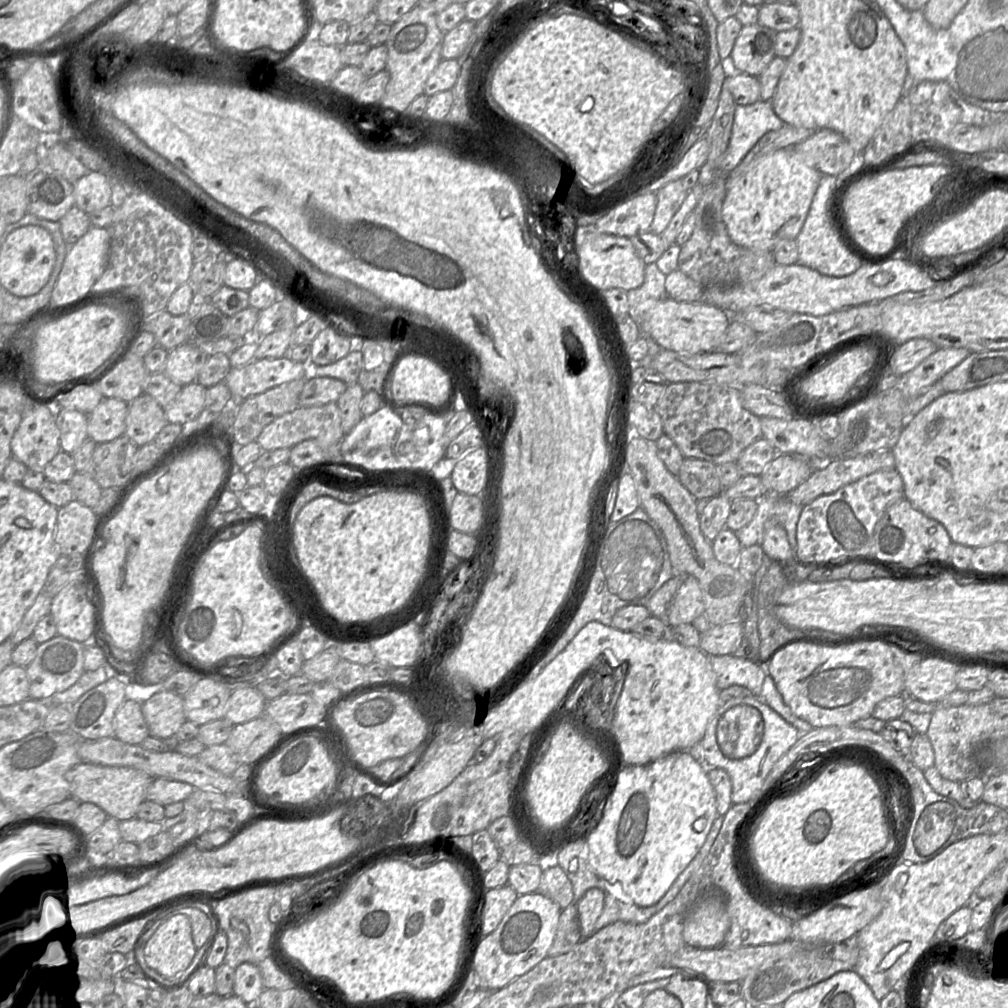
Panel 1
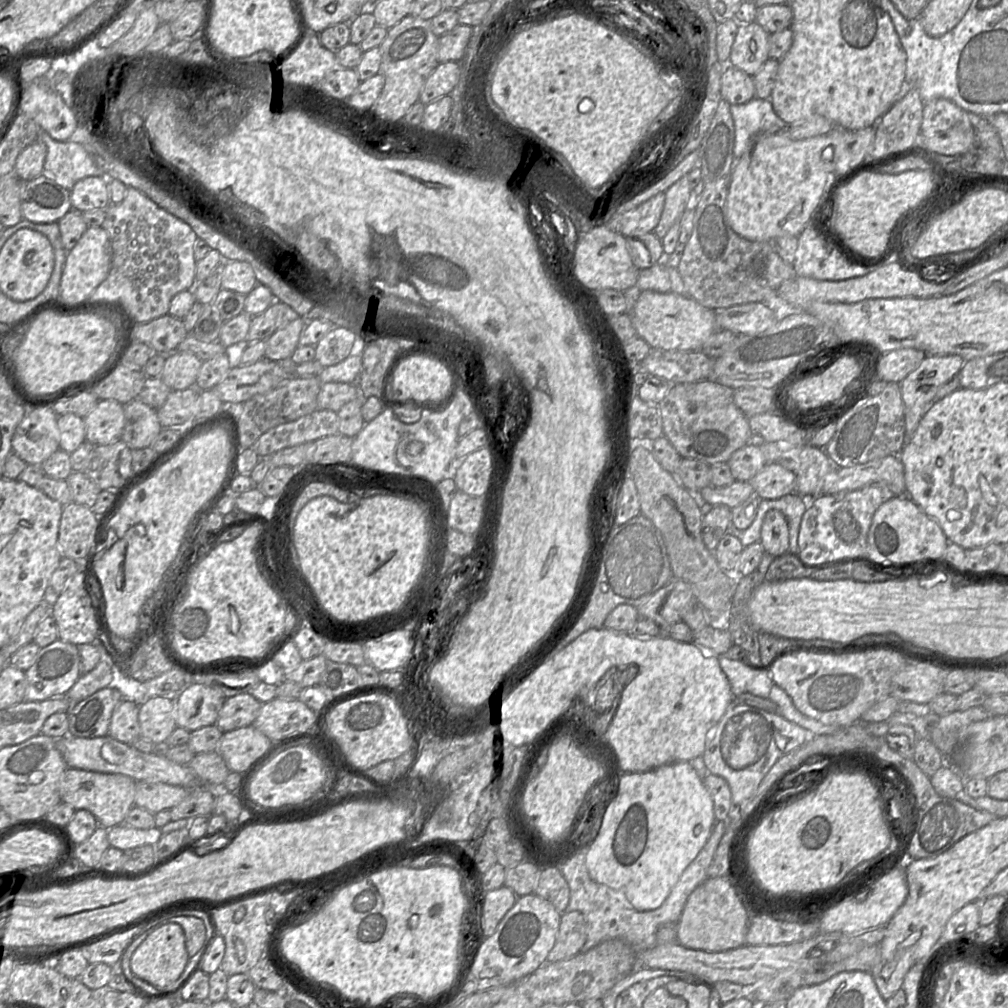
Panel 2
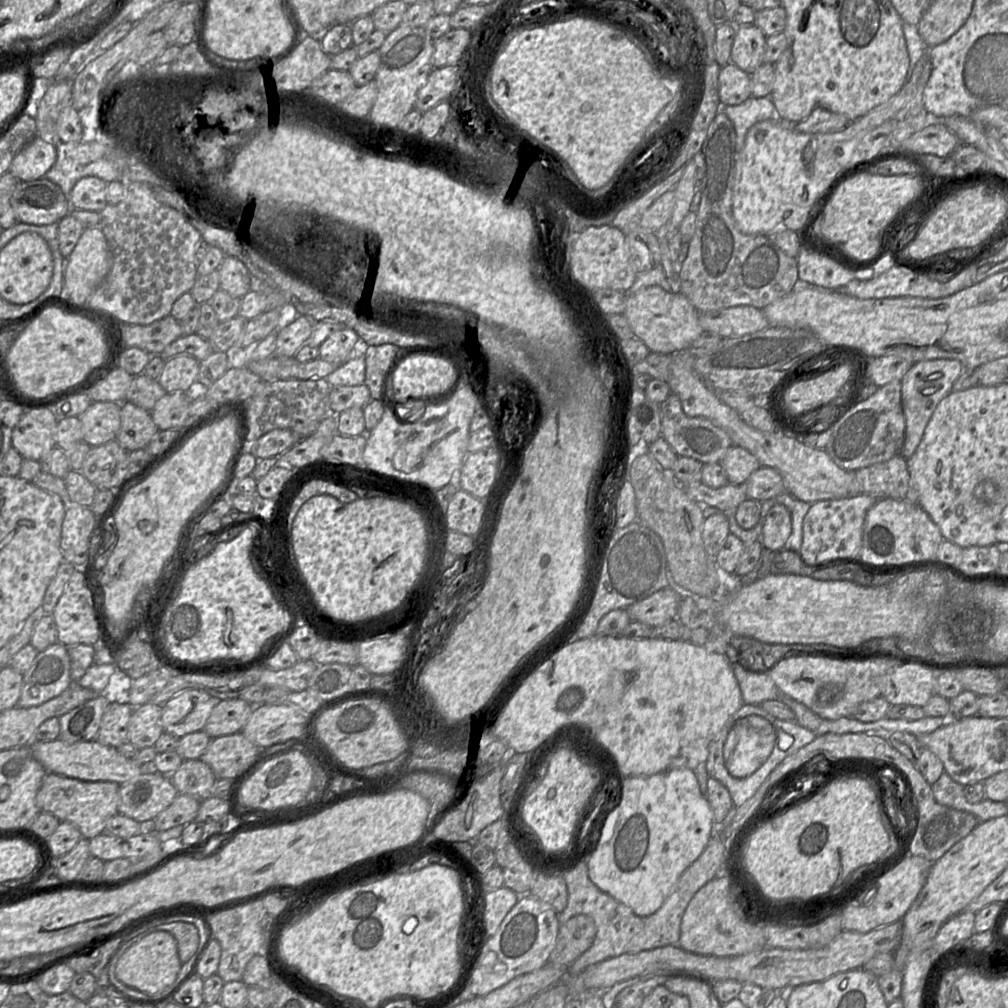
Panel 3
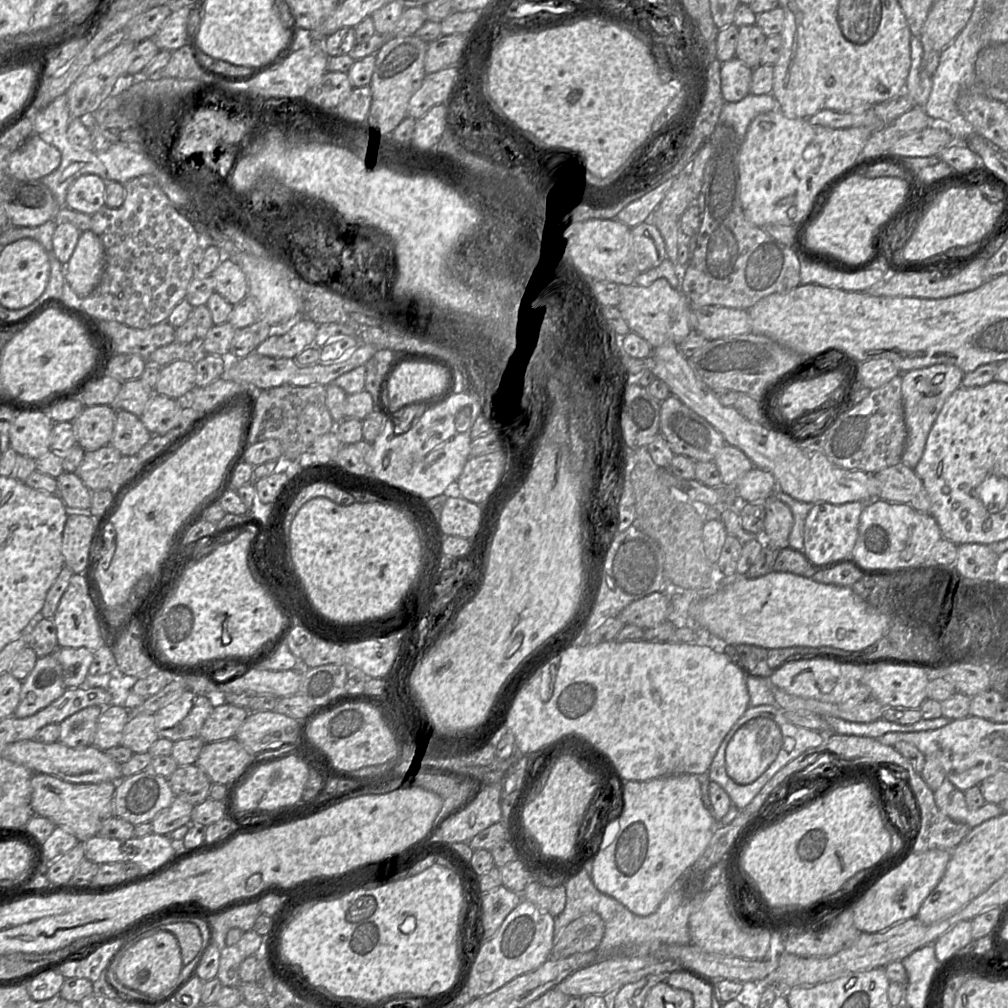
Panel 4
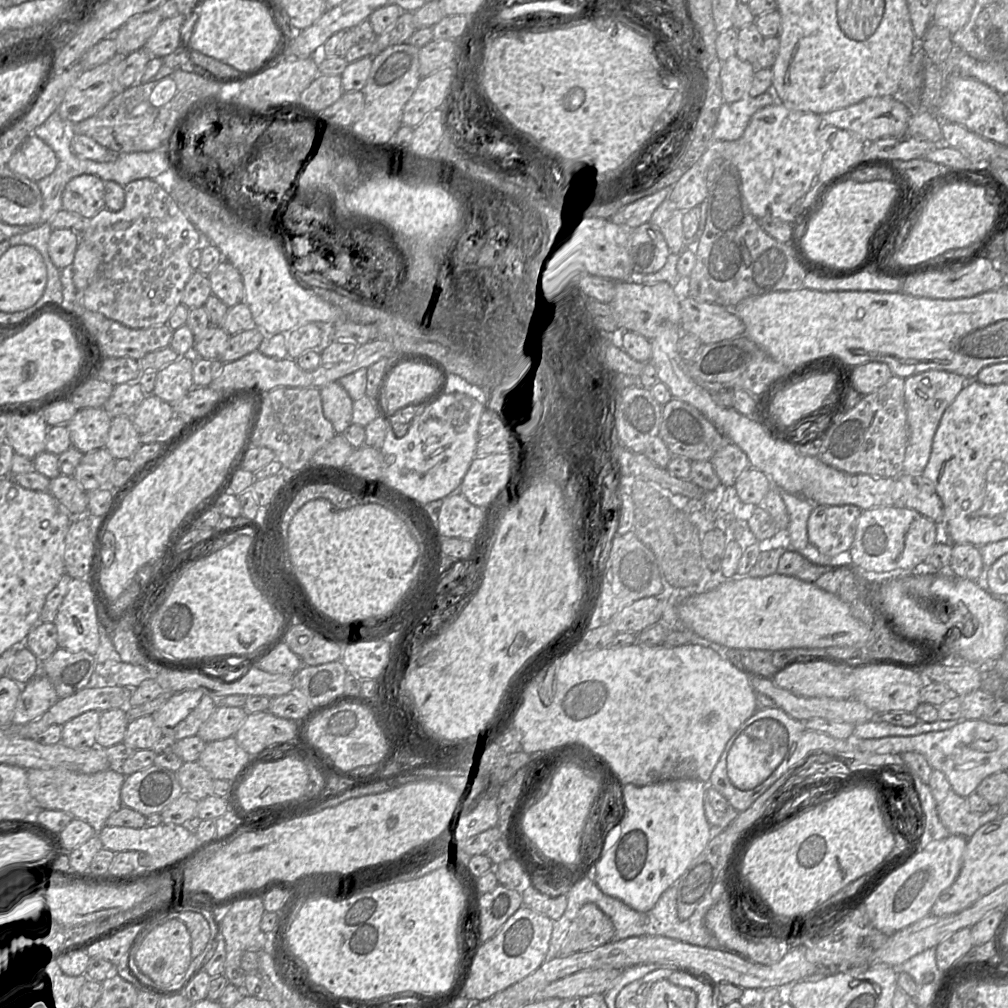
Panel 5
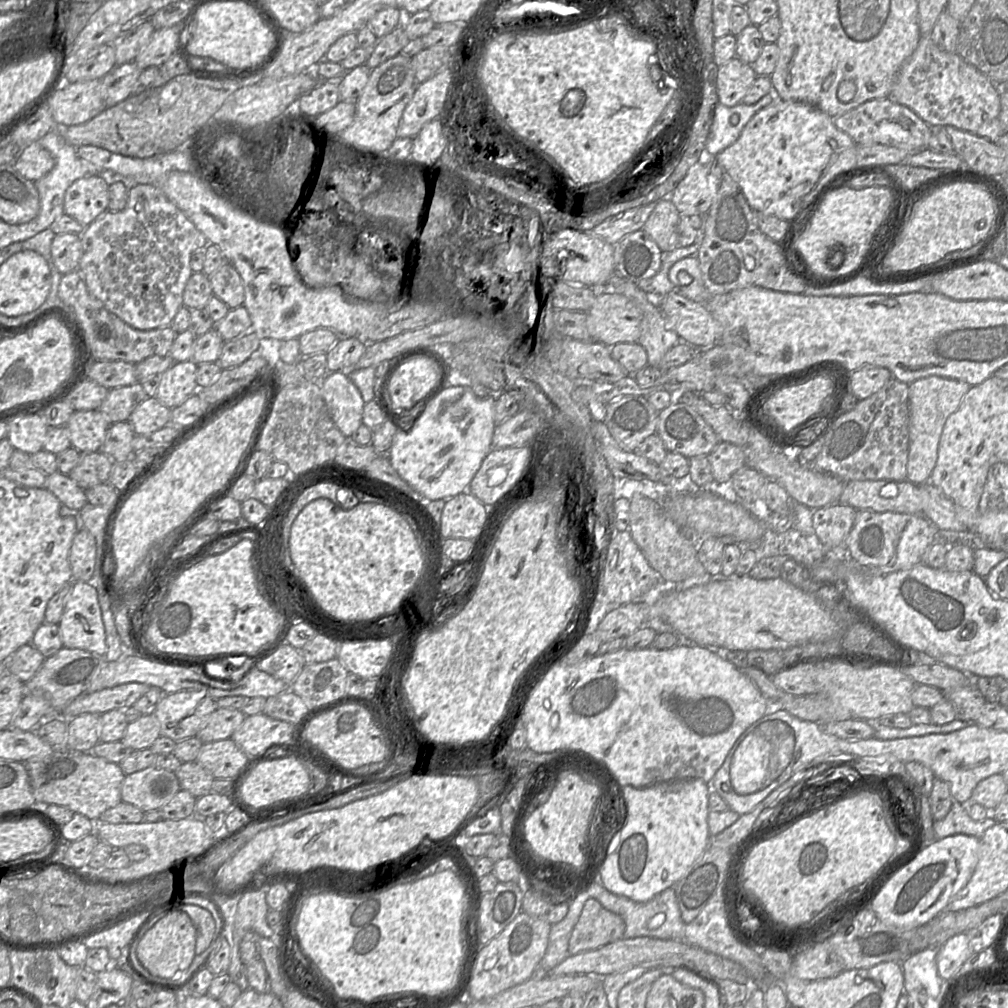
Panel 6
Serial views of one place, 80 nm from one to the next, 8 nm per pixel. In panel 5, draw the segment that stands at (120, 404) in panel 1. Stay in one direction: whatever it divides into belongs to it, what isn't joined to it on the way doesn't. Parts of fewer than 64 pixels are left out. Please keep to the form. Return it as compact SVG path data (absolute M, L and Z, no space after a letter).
M103 407L78 409L66 424L71 445L82 454L104 448L112 418Z

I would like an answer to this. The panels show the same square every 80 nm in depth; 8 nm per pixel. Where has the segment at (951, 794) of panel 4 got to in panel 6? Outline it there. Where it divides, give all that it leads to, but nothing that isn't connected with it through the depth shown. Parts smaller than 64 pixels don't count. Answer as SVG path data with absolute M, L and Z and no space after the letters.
M954 800L949 813L941 820L934 821L936 839L956 834L964 834L980 839L985 831L997 822L989 816L982 821L973 820L966 811L966 805Z

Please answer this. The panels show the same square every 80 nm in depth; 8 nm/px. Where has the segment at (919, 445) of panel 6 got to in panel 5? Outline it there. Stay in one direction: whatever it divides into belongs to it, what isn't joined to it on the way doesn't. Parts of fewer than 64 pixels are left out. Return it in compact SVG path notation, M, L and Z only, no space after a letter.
M927 370L904 380L904 397L908 422L908 444L903 460L903 472L922 474L928 463L934 434L945 409L968 382L963 376L945 370Z

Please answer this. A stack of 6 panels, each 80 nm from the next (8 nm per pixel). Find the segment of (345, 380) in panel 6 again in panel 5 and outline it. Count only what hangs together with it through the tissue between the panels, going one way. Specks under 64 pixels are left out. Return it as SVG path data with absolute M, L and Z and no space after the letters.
M338 381L321 388L320 396L325 418L332 424L336 434L342 434L352 424L352 399Z

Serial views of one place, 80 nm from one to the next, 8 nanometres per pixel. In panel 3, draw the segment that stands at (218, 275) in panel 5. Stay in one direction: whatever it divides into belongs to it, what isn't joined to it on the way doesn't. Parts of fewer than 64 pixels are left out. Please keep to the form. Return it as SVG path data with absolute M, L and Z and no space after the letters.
M225 256L218 268L220 289L231 296L242 298L254 288L254 280L245 264L233 256Z

